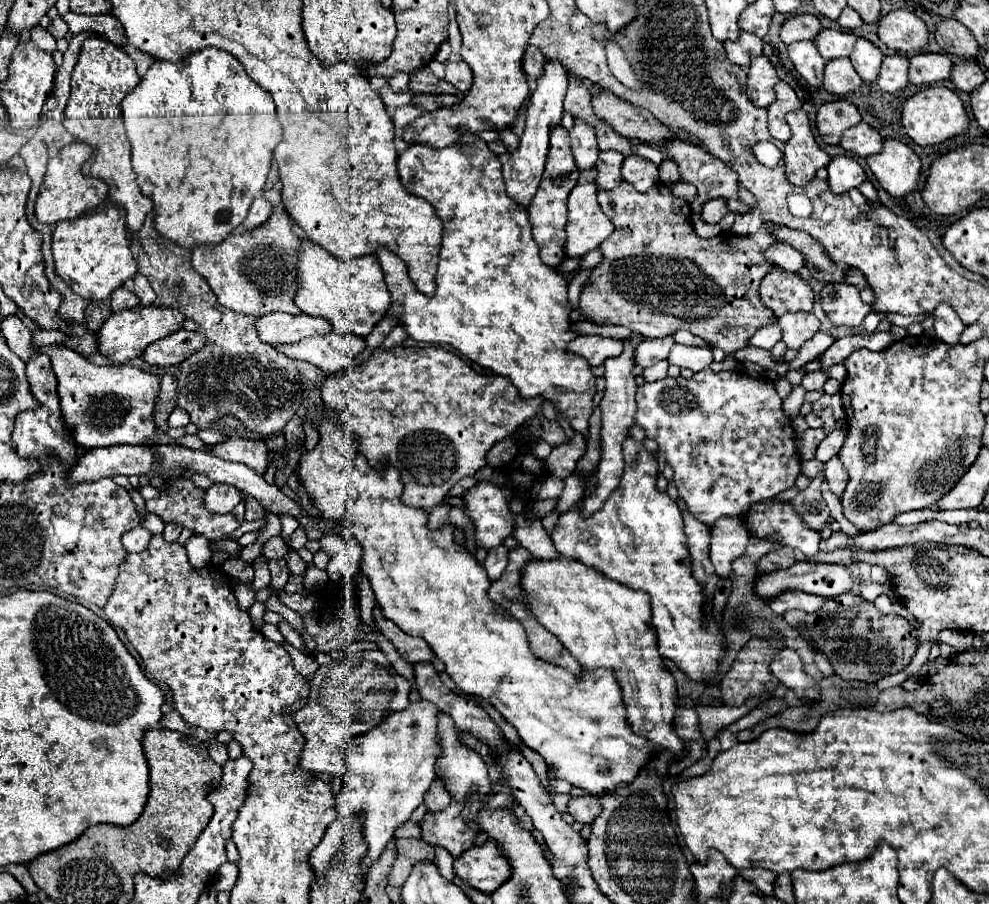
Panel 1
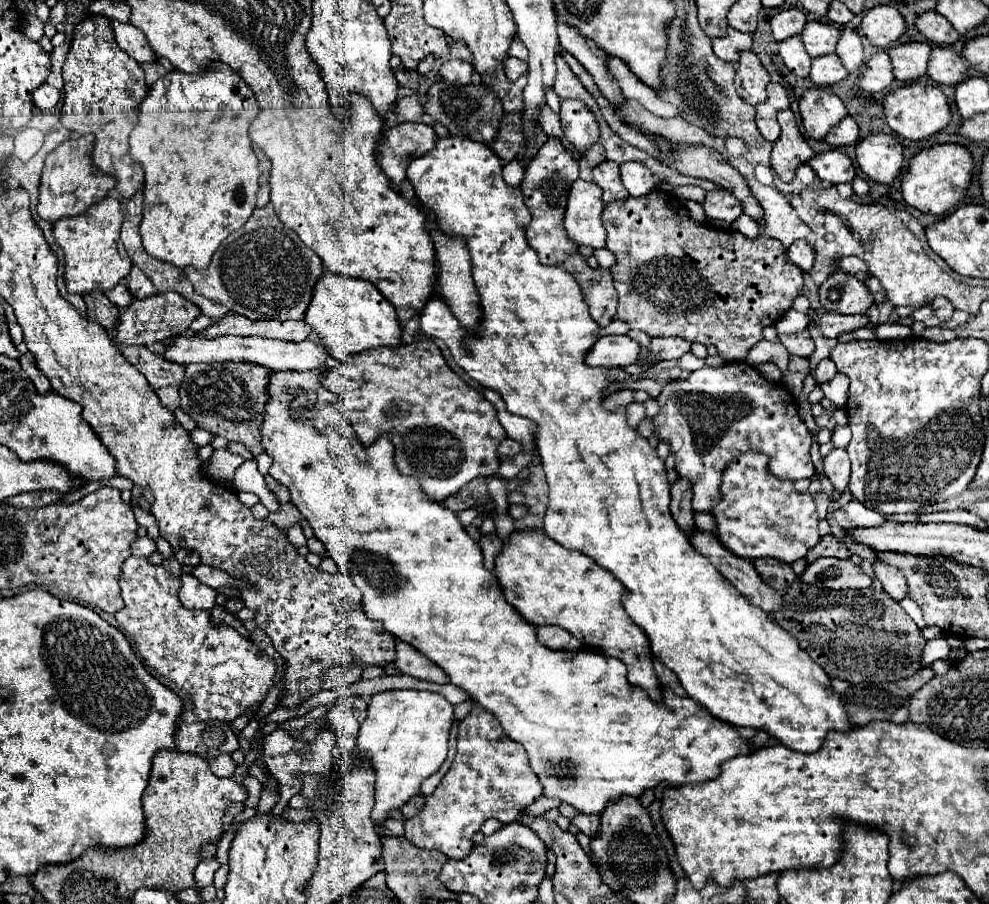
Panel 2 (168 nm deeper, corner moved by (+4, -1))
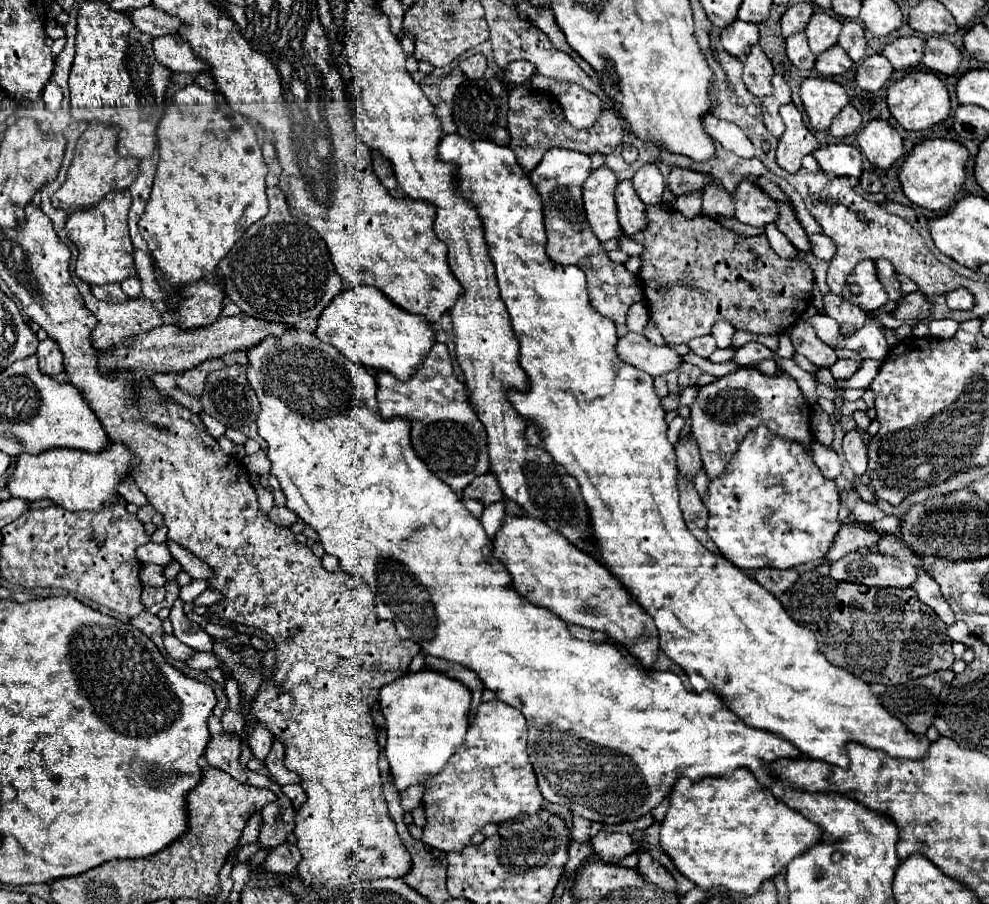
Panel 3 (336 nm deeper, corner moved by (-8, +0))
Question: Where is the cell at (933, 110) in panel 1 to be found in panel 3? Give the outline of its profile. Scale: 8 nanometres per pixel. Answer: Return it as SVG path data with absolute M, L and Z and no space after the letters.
M910 72L902 80L892 82L888 88L886 100L888 100L890 114L896 118L896 122L904 130L912 130L912 132L928 130L928 128L944 122L952 112L948 88L934 72Z

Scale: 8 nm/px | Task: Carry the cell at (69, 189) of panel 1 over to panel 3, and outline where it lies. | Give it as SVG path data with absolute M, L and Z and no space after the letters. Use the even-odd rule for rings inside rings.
M92 122L76 144L70 170L60 190L52 196L52 206L64 210L66 214L74 214L78 210L98 206L100 200L110 192L126 190L130 182L136 180L138 162L134 158L120 158L116 154L116 142L118 142L118 130L114 126ZM118 162L120 162L120 176L118 176Z

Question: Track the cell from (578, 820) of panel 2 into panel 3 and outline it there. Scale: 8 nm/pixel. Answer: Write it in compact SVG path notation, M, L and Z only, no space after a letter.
M600 830L592 838L592 846L594 846L594 852L598 854L598 858L608 862L608 864L616 862L616 860L620 860L626 854L632 854L636 850L636 844L634 844L630 834L608 832L608 830Z

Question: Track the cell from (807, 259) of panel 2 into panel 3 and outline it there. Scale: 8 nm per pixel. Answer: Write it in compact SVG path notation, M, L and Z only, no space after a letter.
M826 234L810 236L810 246L812 246L812 254L820 260L832 260L832 256L836 254L836 246Z

